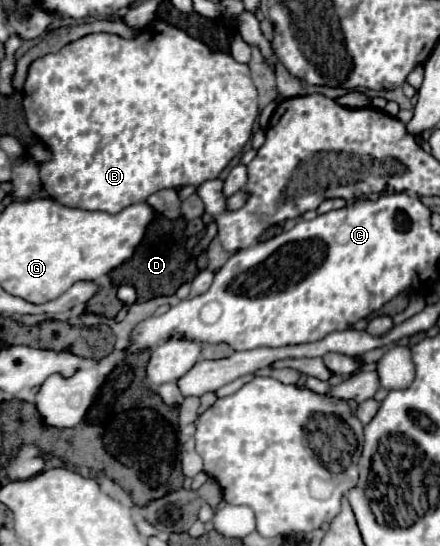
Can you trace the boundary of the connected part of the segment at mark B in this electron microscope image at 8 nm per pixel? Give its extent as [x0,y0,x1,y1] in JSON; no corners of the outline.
[23,21,259,213]

